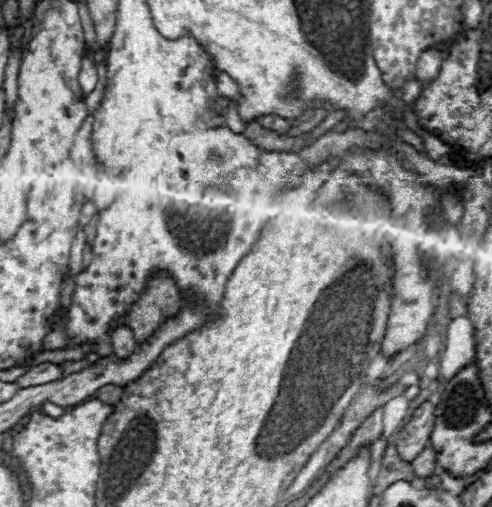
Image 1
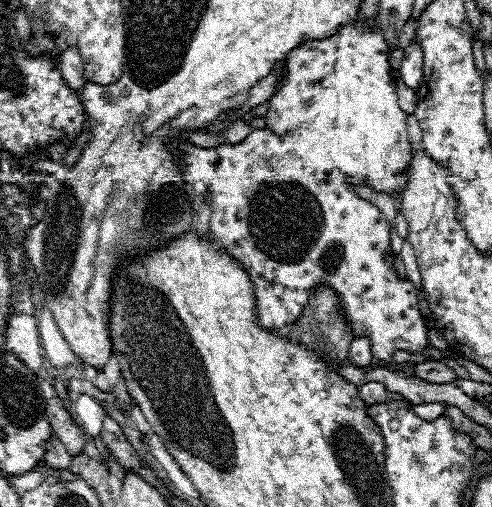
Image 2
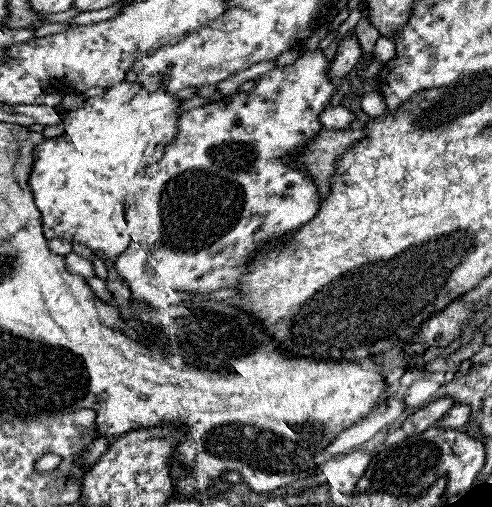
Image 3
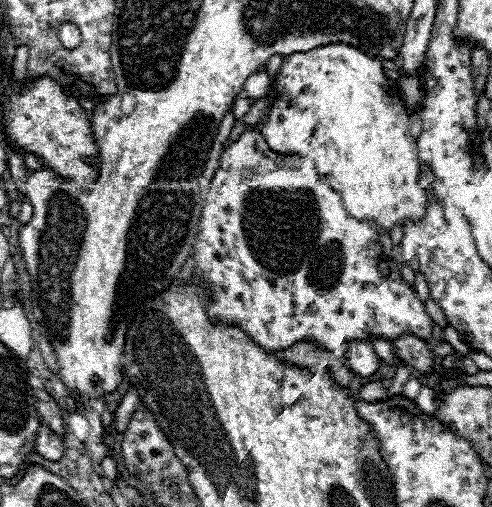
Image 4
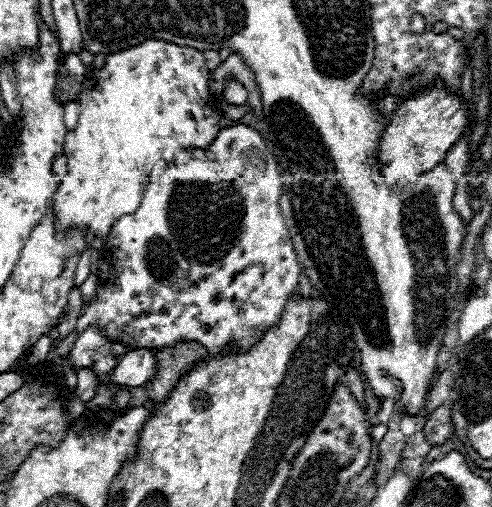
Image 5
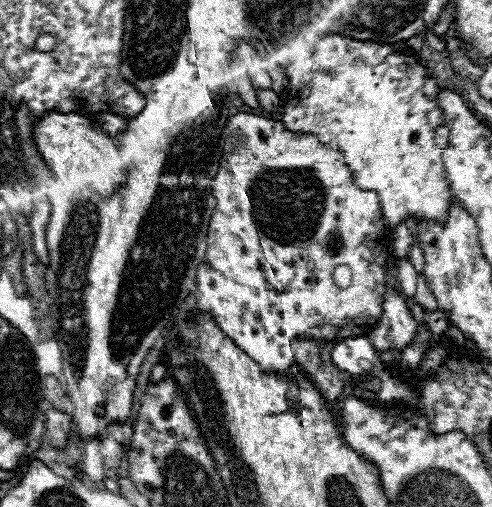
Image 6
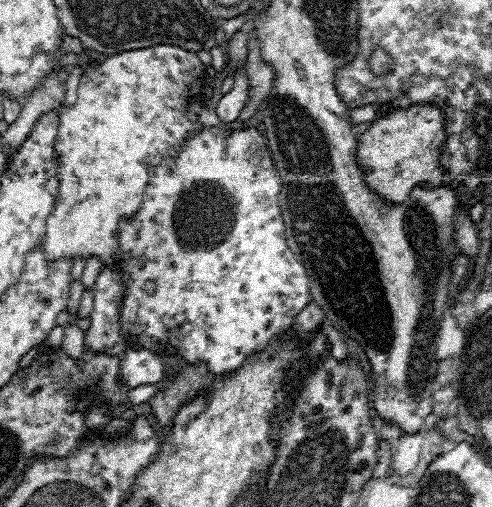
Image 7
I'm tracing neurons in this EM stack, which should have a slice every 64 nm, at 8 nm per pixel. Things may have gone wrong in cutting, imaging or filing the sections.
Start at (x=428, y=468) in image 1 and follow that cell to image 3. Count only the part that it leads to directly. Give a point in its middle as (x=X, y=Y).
(x=456, y=418)

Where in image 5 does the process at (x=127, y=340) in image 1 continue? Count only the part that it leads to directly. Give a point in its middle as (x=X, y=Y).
(x=135, y=367)

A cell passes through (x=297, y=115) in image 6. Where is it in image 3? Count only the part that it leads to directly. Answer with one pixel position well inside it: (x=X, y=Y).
(x=84, y=181)

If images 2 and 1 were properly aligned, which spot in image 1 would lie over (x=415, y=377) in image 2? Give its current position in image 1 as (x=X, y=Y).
(x=70, y=376)

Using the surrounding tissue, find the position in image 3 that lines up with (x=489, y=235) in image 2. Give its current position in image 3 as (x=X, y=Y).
(x=195, y=4)

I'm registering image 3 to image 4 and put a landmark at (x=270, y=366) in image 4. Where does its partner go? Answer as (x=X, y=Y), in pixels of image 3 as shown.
(x=342, y=198)

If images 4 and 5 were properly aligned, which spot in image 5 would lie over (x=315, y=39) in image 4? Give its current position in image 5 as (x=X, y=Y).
(x=171, y=32)

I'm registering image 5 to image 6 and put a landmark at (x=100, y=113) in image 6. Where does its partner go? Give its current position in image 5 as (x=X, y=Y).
(x=387, y=100)

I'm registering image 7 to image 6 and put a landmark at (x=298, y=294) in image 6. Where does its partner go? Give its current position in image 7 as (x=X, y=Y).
(x=195, y=305)

